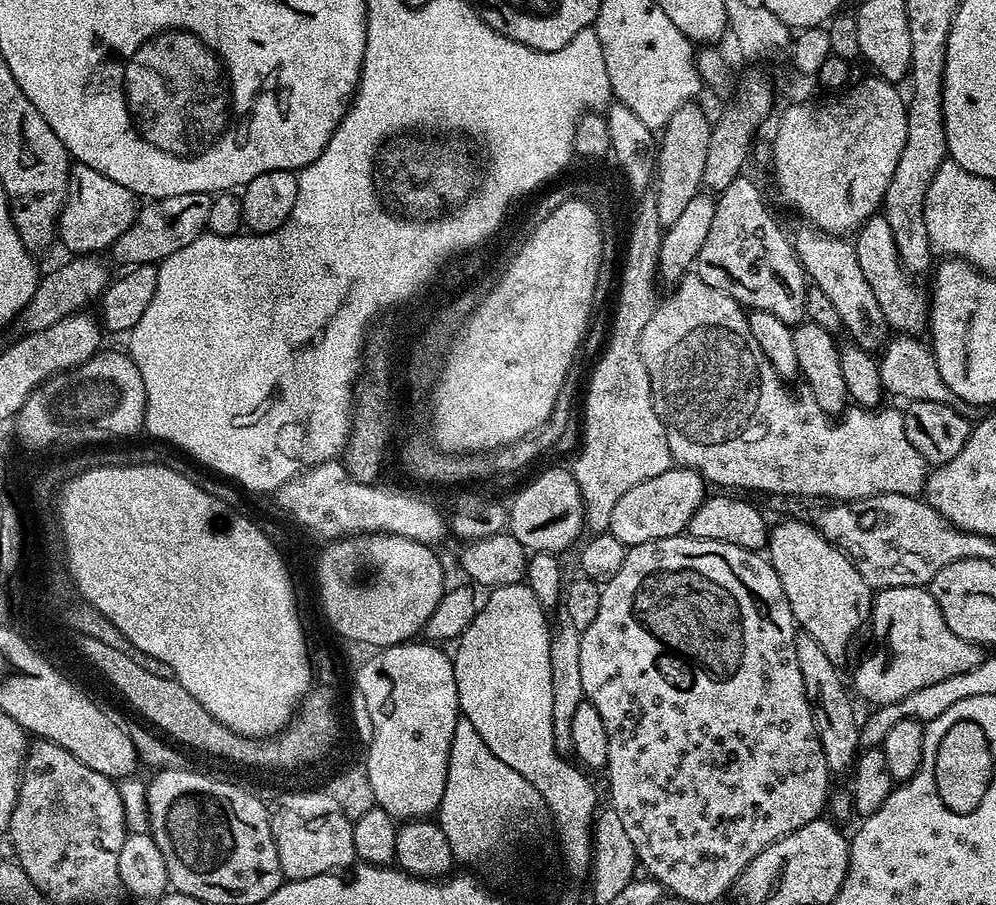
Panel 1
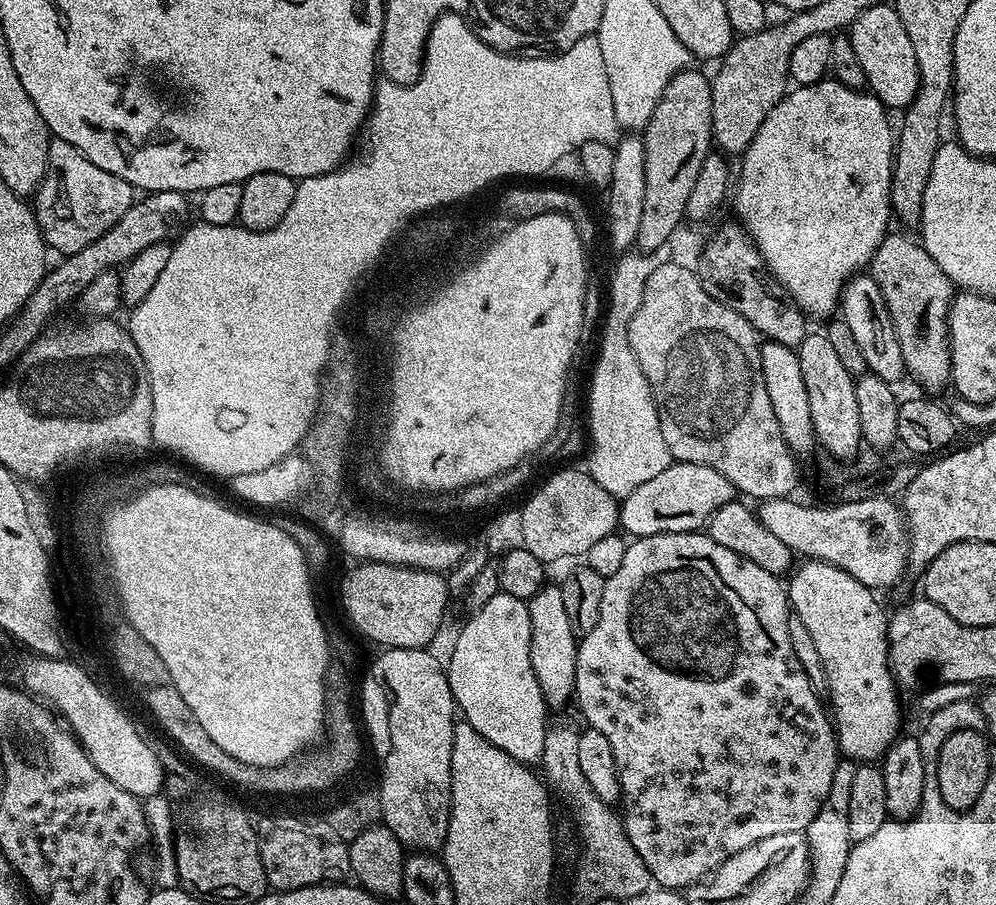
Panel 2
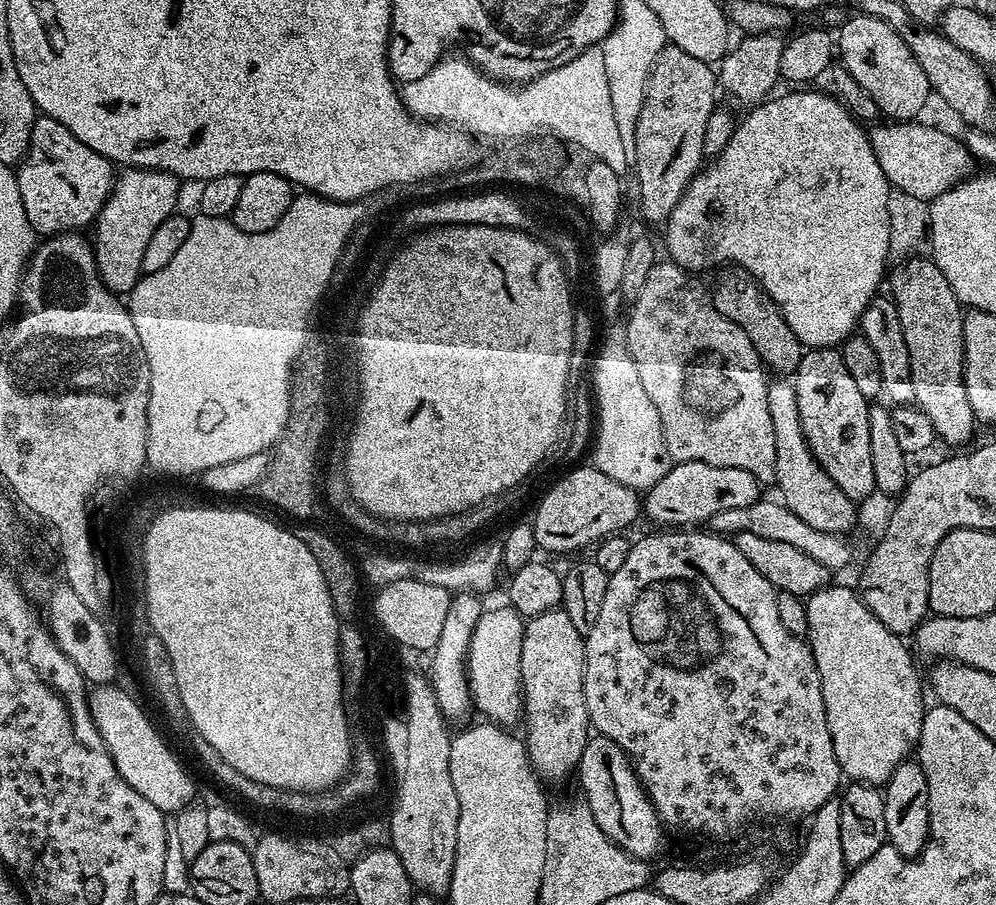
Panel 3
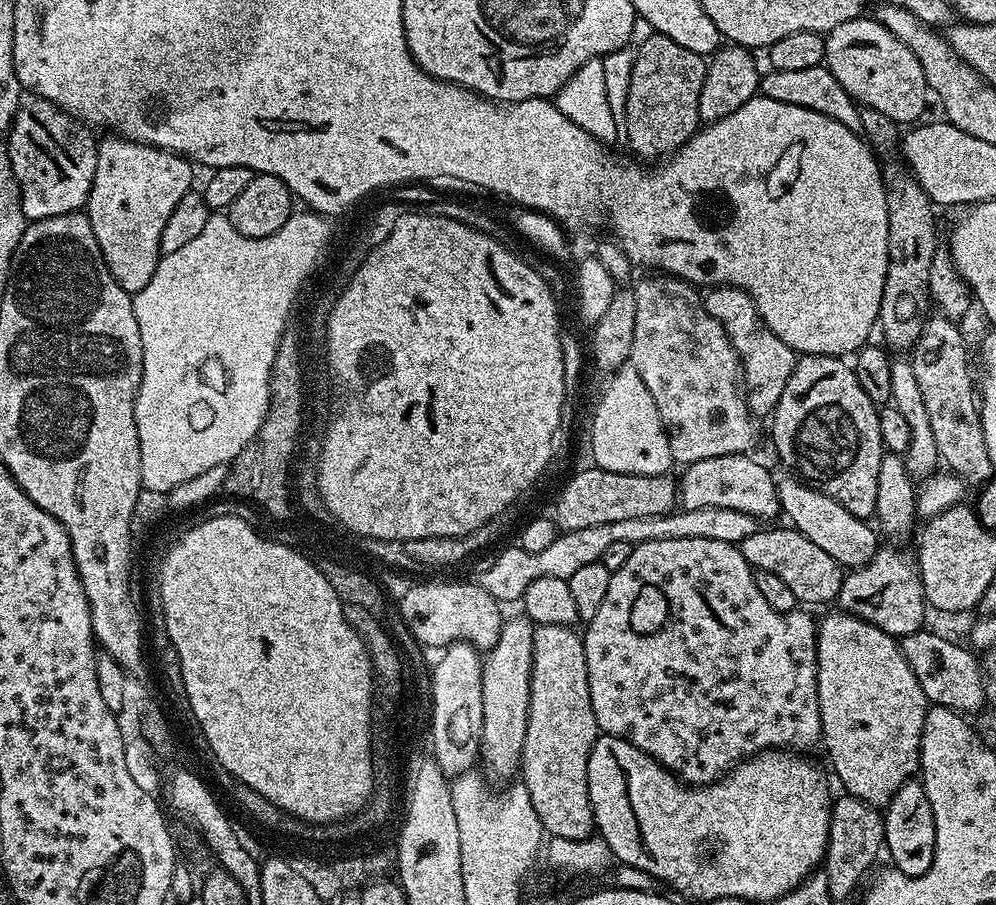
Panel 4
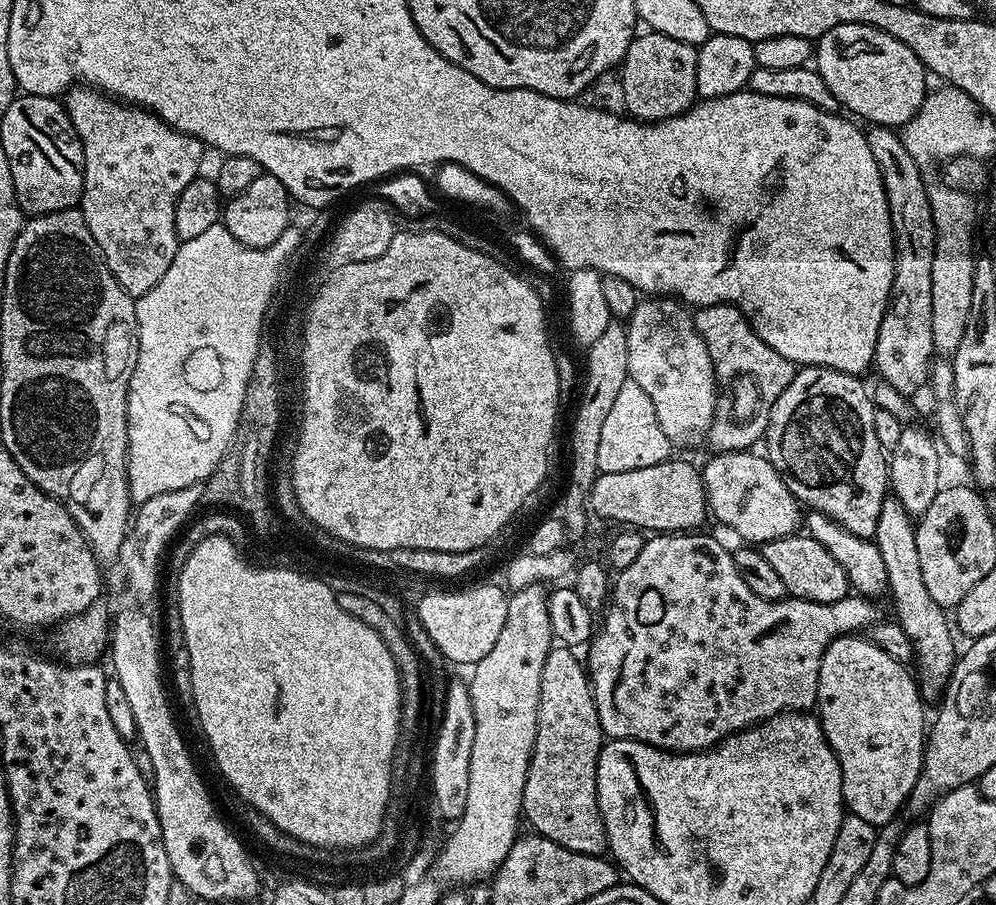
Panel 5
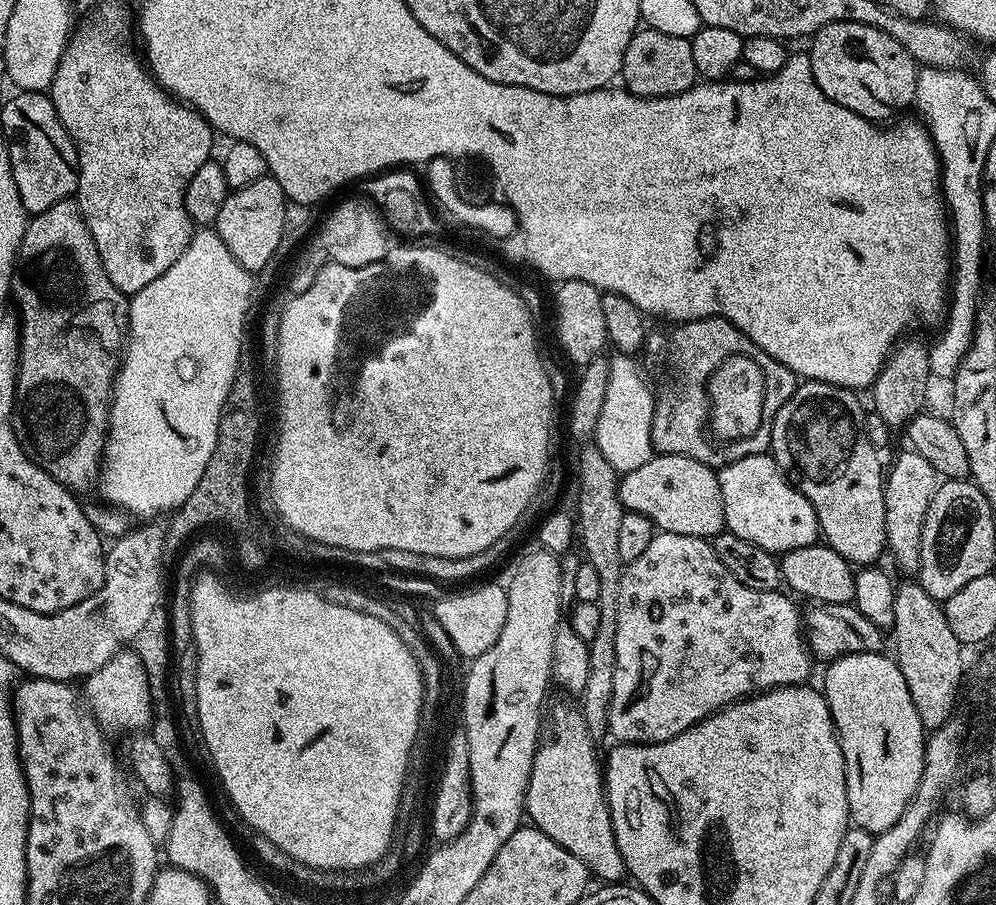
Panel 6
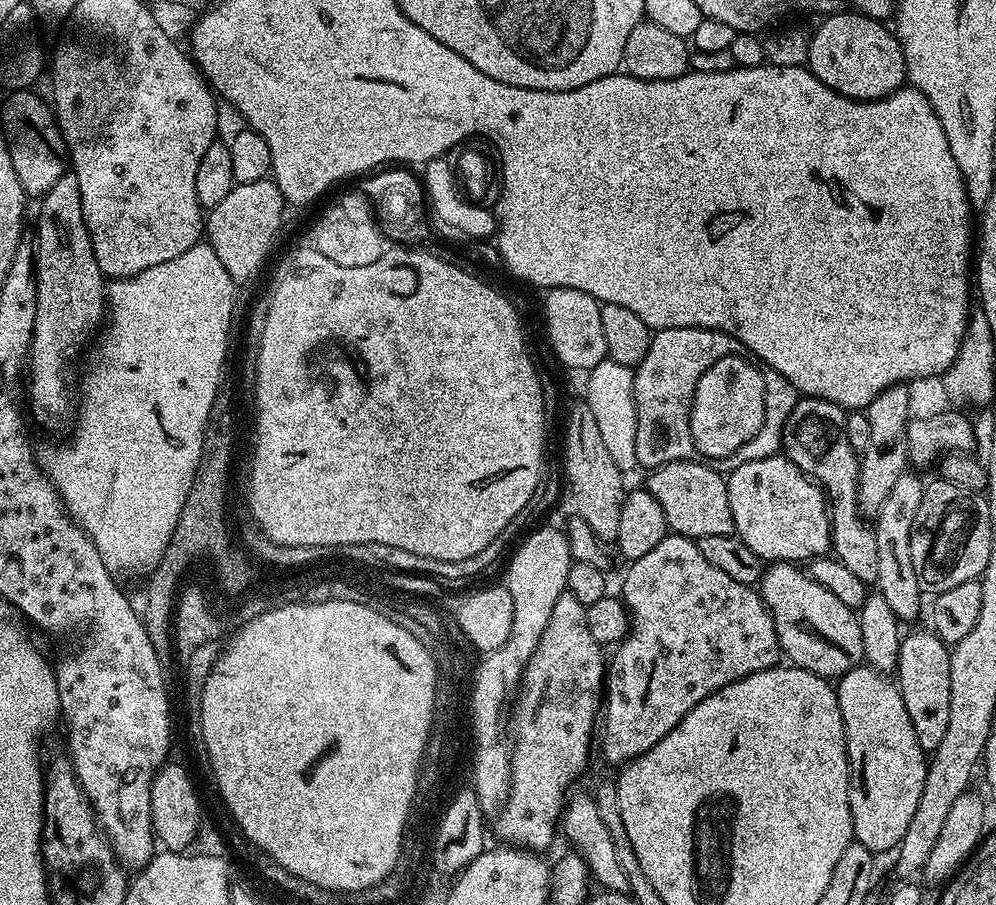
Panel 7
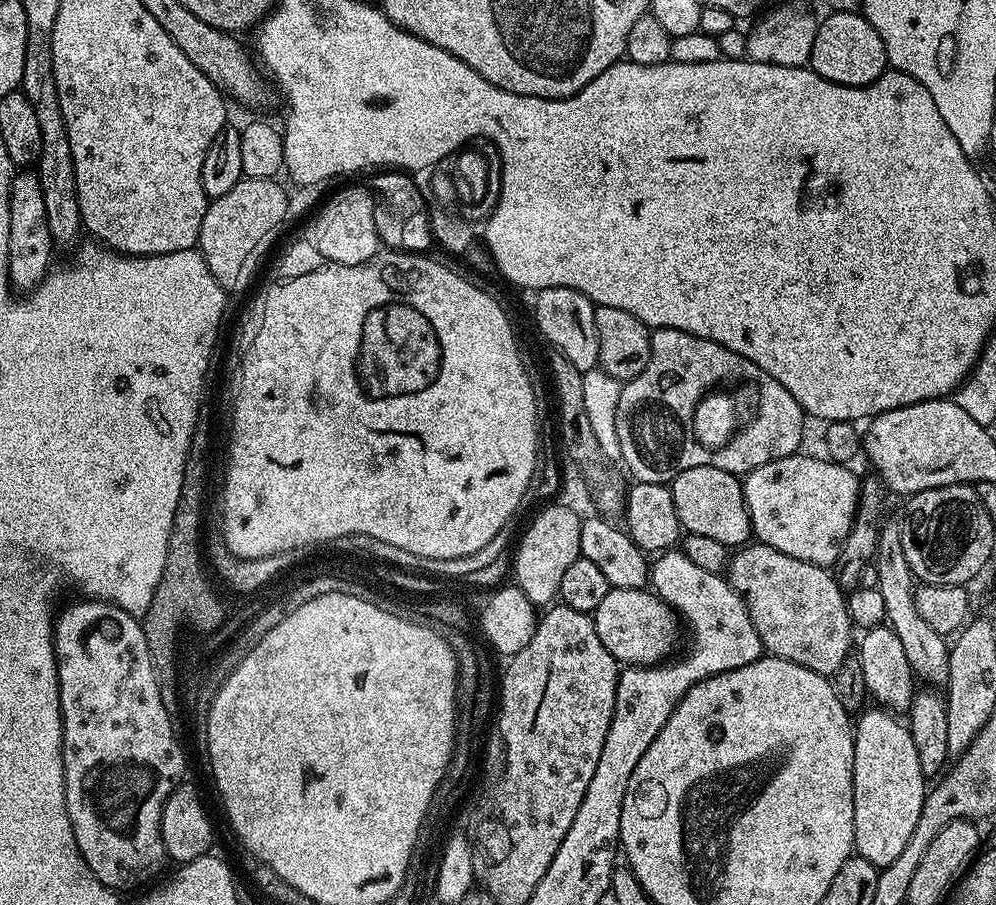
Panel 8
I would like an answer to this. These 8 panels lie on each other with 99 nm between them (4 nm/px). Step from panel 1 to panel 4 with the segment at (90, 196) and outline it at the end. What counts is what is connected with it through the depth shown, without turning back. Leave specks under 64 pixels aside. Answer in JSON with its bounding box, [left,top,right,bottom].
[6,98,97,221]

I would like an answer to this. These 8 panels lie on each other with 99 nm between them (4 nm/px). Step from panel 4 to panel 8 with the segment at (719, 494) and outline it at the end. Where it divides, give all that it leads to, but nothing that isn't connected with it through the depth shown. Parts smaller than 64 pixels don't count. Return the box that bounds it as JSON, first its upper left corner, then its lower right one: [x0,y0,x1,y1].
[743,455,862,566]

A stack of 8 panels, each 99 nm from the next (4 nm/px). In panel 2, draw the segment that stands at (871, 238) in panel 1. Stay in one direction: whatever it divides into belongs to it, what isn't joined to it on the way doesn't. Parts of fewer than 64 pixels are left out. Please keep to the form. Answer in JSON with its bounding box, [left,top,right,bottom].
[870,230,954,394]

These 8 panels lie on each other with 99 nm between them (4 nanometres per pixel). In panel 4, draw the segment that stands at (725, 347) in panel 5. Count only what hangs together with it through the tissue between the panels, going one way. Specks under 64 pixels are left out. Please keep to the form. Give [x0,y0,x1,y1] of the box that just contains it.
[703,284,798,418]

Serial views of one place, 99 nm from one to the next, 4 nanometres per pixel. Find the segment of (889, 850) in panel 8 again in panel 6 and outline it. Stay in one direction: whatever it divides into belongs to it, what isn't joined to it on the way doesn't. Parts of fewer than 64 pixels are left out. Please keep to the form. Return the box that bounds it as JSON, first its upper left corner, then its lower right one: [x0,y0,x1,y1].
[822,652,926,834]

